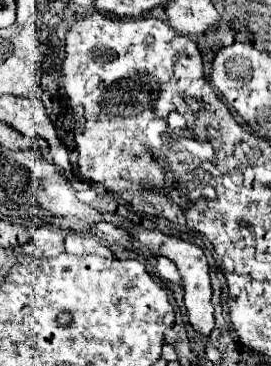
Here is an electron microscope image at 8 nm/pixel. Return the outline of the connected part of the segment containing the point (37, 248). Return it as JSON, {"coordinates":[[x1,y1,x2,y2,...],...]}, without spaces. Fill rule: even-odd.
{"coordinates":[[37,227,33,231,33,239,21,247,21,253,27,257,53,257,61,255,65,251,63,247,65,233,59,229,49,229,49,227]]}

